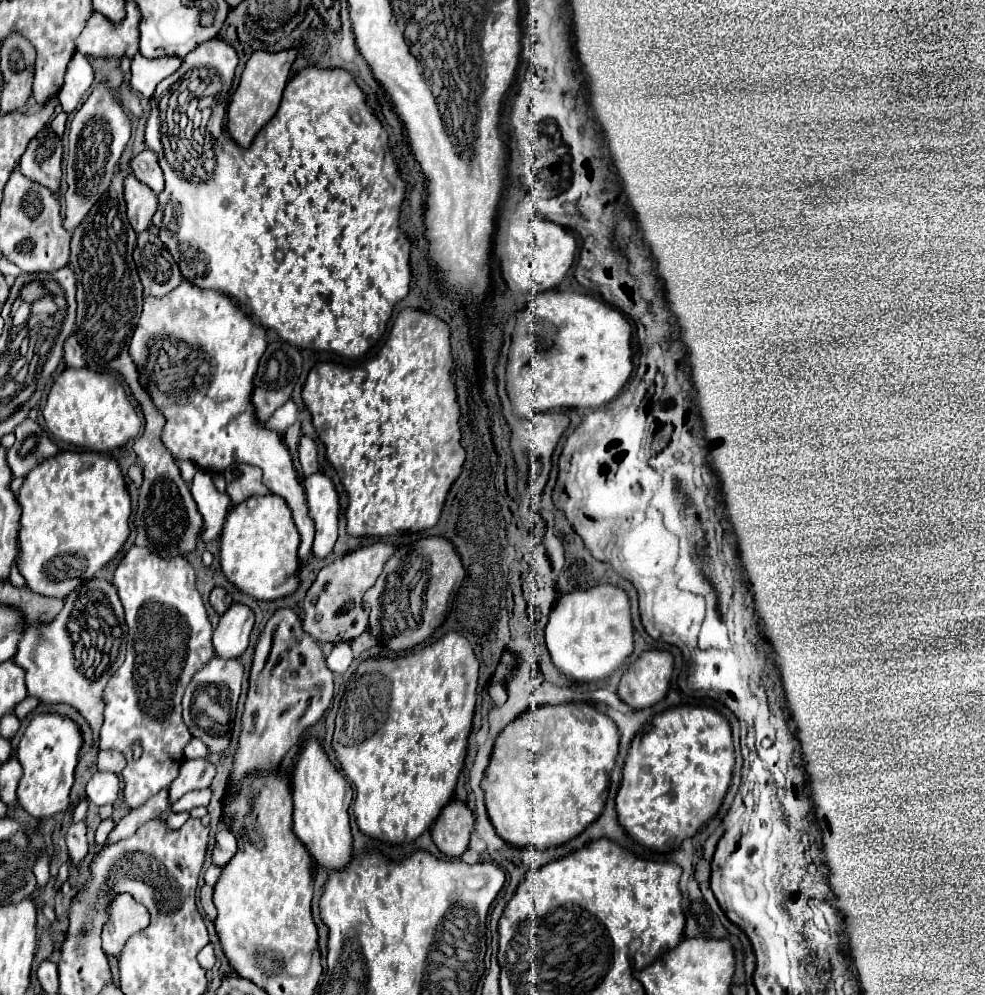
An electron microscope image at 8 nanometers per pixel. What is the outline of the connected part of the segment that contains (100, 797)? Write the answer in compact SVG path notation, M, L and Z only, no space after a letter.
M97 771L87 783L87 799L97 807L115 803L117 795L119 795L119 779L113 773Z

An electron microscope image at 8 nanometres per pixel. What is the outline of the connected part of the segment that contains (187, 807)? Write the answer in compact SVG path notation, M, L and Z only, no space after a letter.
M209 789L191 791L191 793L183 795L179 801L175 801L175 803L171 805L171 809L173 809L173 811L191 811L191 809L201 807L201 805L207 807L209 799L211 799L211 791L209 791Z

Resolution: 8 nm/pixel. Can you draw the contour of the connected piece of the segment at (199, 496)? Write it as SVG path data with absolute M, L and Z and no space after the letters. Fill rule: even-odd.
M197 471L193 477L191 493L193 493L197 509L203 517L203 525L205 525L201 539L205 543L209 543L211 539L215 539L221 533L221 527L223 527L223 521L227 517L231 501L227 495L223 495L215 489L211 475L201 473L201 471Z

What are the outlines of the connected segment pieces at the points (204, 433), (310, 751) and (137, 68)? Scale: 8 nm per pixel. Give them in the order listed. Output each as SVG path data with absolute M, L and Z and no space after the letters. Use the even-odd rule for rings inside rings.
M183 281L177 289L167 293L165 297L145 297L145 305L135 327L129 353L141 373L141 385L153 397L157 409L165 415L167 423L163 429L163 443L171 451L177 461L193 461L199 469L209 473L223 473L231 463L251 463L263 471L263 481L267 489L279 497L283 497L293 511L293 521L301 535L299 557L305 561L311 553L313 543L313 521L309 521L307 499L301 483L297 481L291 453L283 441L283 437L267 429L265 423L257 421L255 405L253 405L253 379L257 373L259 359L263 357L267 347L265 329L251 321L229 297L217 291L197 289L189 281ZM173 339L189 345L189 351L173 351L163 365L163 341Z
M309 739L291 767L293 833L307 847L317 865L327 869L341 869L351 857L351 827L347 815L351 805L349 789L349 781L333 767L319 739Z
M137 55L131 63L131 87L143 97L153 97L157 83L175 73L179 67L181 67L179 57L167 56L157 61L149 61Z

